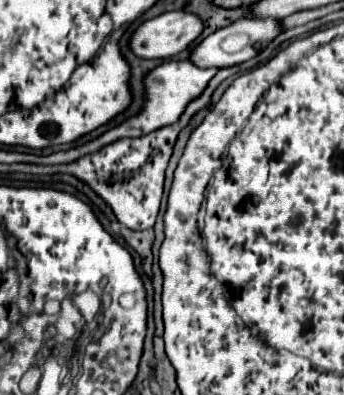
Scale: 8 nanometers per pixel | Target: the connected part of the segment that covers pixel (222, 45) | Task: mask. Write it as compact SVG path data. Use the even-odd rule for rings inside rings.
M241 18L213 34L209 34L203 42L199 42L191 54L189 60L197 68L229 68L241 62L247 62L249 58L257 56L277 34L281 32L279 20L259 20L259 18Z

